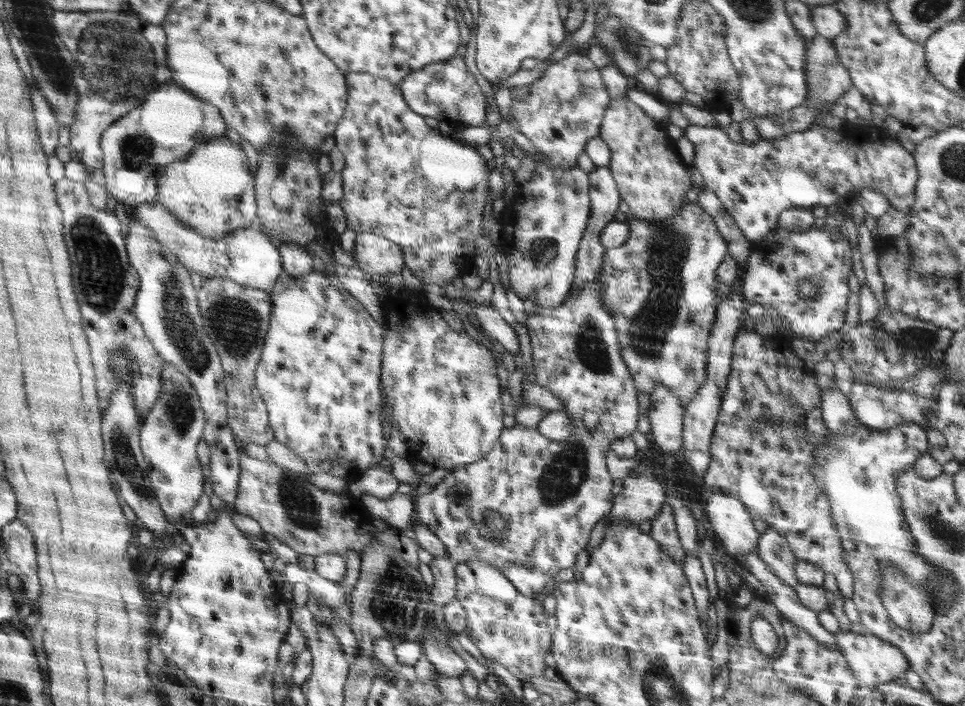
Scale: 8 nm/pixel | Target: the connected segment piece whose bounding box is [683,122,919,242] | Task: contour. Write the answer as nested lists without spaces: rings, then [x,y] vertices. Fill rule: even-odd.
[[[818,122],[810,125],[807,129],[802,132],[788,134],[780,139],[760,139],[760,141],[752,142],[752,144],[746,144],[745,141],[742,142],[732,142],[728,137],[728,134],[721,129],[721,127],[715,126],[698,126],[690,125],[683,130],[683,135],[692,143],[694,147],[694,163],[692,166],[696,167],[702,178],[706,182],[706,188],[710,189],[715,196],[720,200],[720,203],[724,206],[726,213],[734,219],[734,223],[738,225],[738,228],[742,231],[743,236],[746,240],[750,242],[755,242],[762,240],[770,229],[777,226],[778,216],[787,209],[790,208],[814,208],[830,206],[834,202],[838,202],[840,198],[846,198],[846,196],[856,196],[862,189],[870,189],[884,194],[886,201],[890,203],[890,207],[894,210],[900,211],[901,213],[909,213],[909,209],[913,206],[914,200],[916,200],[916,194],[914,194],[916,188],[916,182],[918,180],[918,170],[916,169],[916,161],[914,161],[914,156],[907,152],[900,143],[898,143],[894,138],[888,136],[888,134],[882,129],[876,126],[865,126],[863,128],[849,128],[841,130],[833,130],[828,127],[823,127]]]

